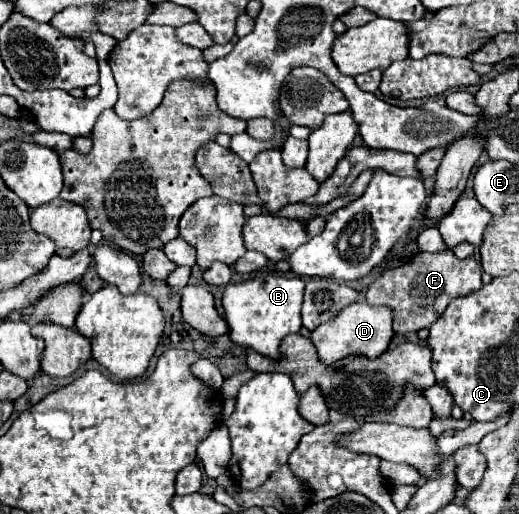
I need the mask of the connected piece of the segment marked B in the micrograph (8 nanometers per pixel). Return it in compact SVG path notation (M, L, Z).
M260 271L252 279L246 279L242 283L230 283L224 289L222 297L224 319L230 325L230 339L238 345L258 351L264 357L278 359L280 341L290 333L298 333L302 327L302 295L304 279L296 275L282 275L276 271Z

